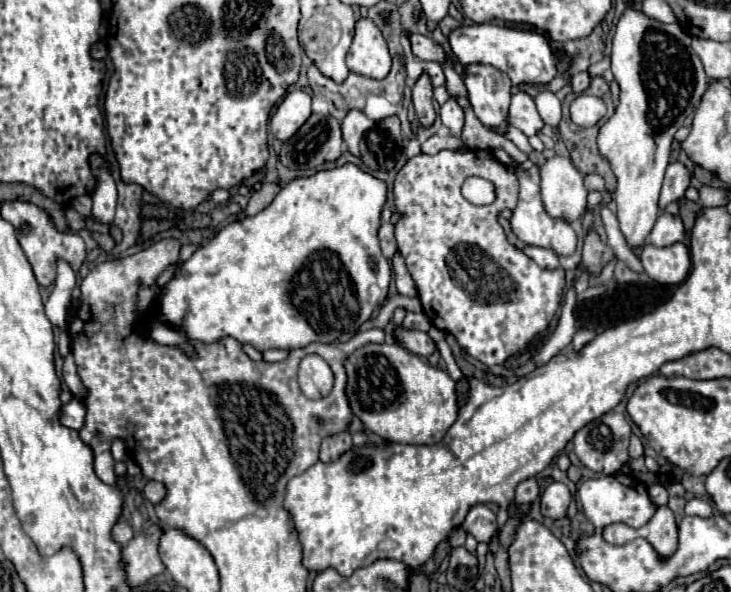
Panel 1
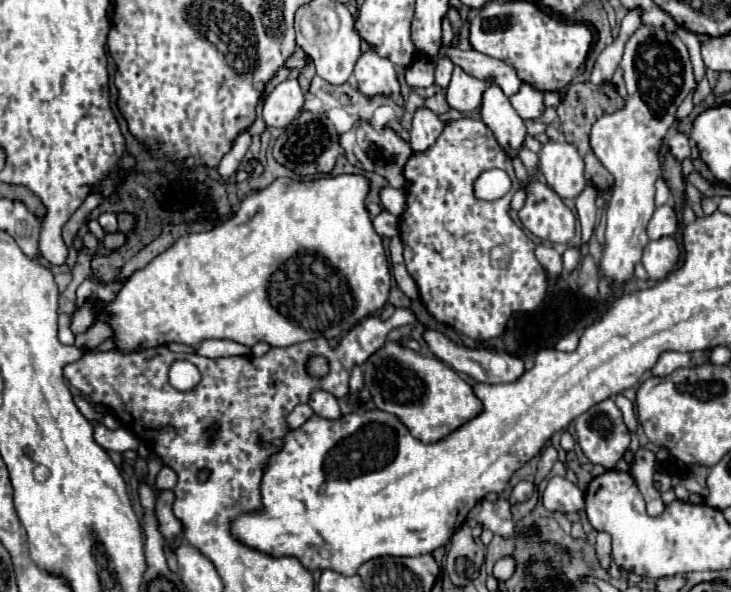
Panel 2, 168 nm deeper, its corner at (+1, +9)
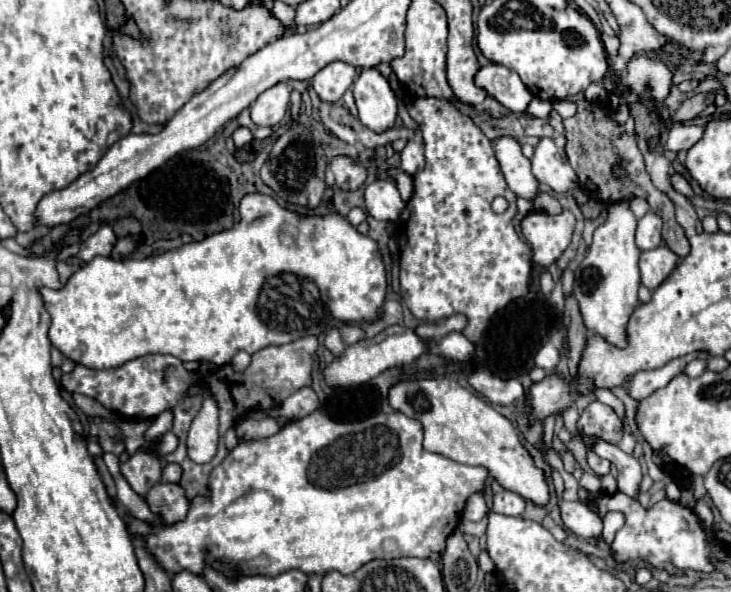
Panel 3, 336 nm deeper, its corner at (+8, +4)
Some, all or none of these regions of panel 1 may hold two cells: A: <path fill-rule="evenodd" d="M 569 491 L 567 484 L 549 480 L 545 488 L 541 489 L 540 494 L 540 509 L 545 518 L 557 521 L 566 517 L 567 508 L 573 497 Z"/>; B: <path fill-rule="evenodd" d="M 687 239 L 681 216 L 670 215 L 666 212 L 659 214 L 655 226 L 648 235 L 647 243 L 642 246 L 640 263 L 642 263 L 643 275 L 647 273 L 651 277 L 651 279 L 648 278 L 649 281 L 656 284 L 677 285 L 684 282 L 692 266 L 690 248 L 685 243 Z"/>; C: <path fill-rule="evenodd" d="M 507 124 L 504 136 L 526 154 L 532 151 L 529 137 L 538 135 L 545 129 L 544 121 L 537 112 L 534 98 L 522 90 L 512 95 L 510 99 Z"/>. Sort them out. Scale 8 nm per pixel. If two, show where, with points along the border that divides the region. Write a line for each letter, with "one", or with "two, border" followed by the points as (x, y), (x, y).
A: one
B: two, border (684, 242), (678, 241), (668, 246), (656, 246), (647, 243)
C: two, border (508, 125), (516, 126), (528, 138)

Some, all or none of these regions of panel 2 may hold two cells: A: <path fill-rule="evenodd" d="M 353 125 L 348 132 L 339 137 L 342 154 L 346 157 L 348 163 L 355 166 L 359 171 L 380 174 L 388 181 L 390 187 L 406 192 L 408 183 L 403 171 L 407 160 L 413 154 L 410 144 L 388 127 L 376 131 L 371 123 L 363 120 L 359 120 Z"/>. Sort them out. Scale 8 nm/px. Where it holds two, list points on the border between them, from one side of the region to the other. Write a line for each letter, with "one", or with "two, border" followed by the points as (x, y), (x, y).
A: one

